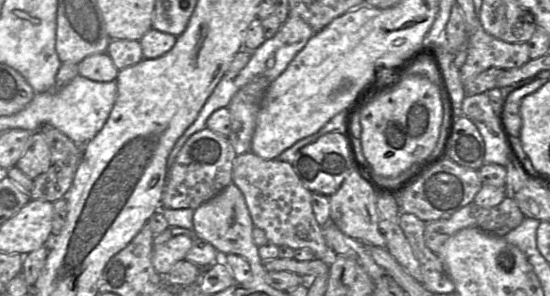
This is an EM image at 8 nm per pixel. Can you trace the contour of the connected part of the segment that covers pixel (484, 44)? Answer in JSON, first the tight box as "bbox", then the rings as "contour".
{"bbox":[459,29,530,86],"contour":[[[478,29],[466,42],[467,57],[459,68],[463,86],[470,84],[481,72],[496,67],[518,68],[530,60],[527,42],[507,43]]]}

